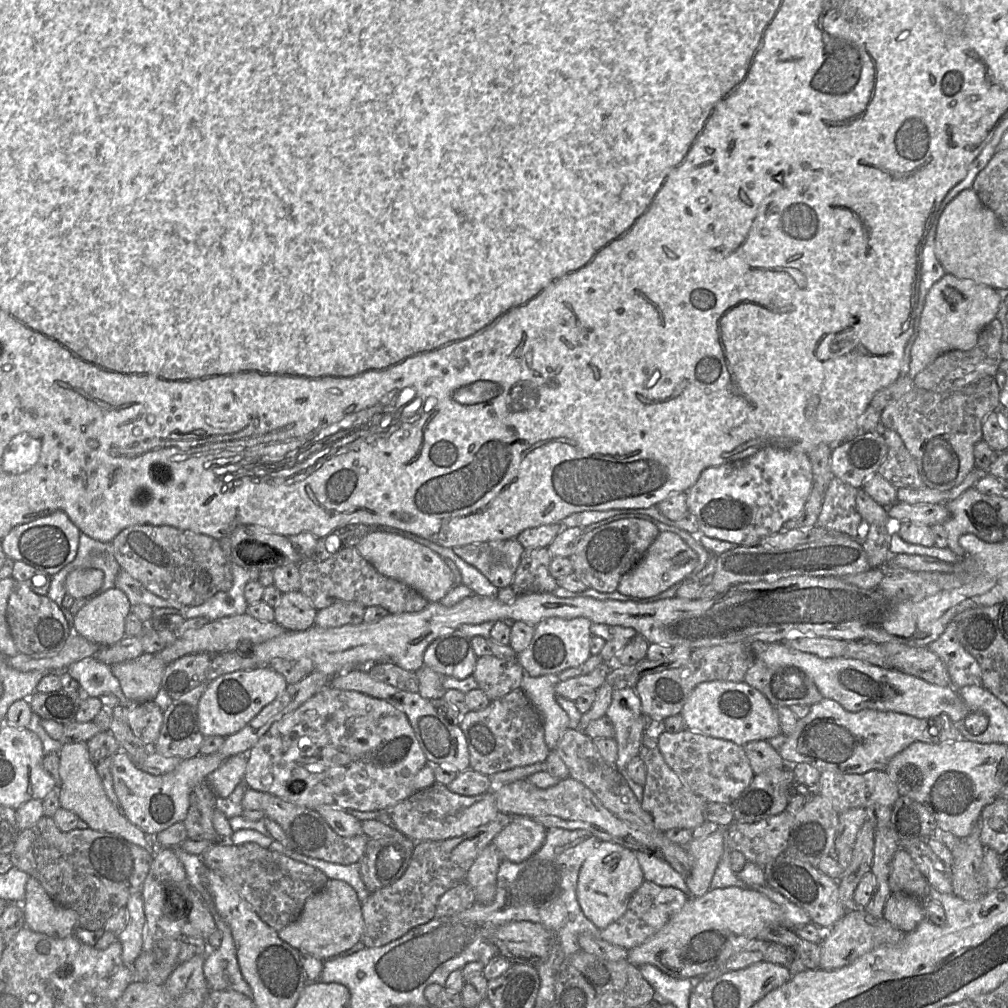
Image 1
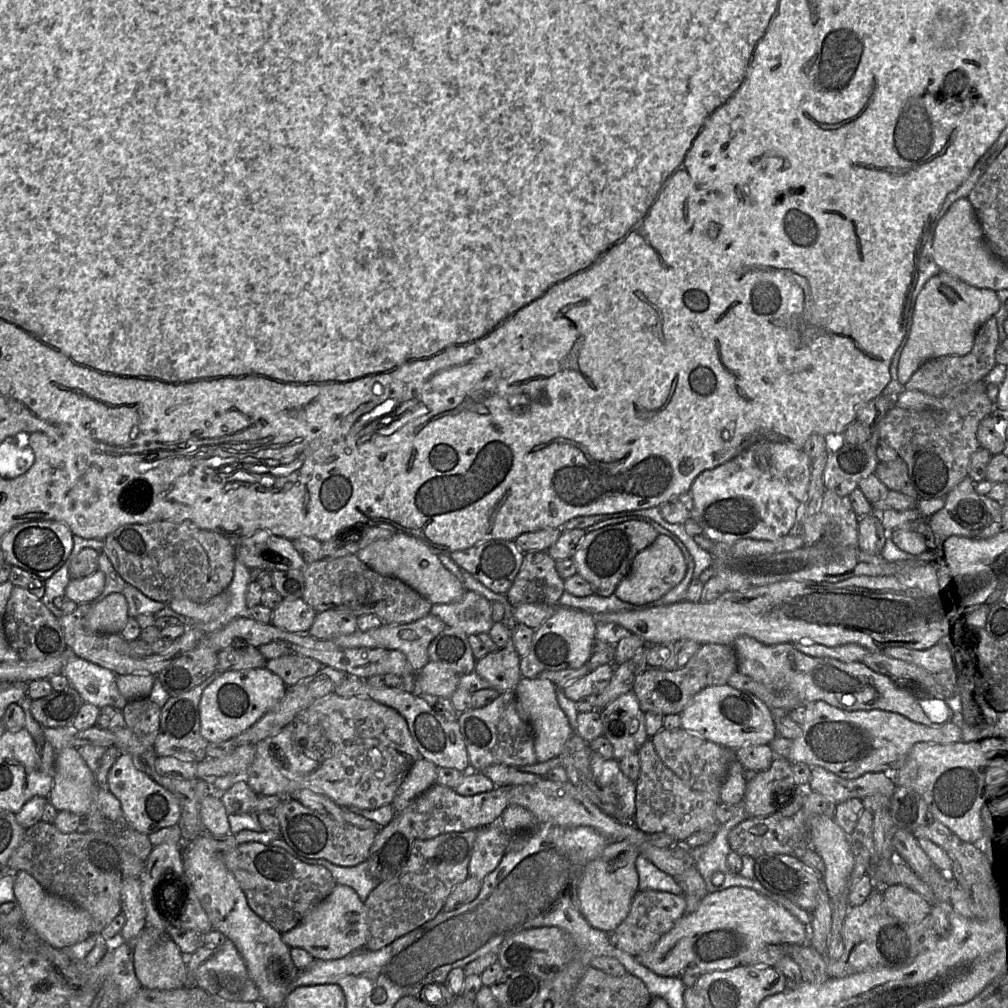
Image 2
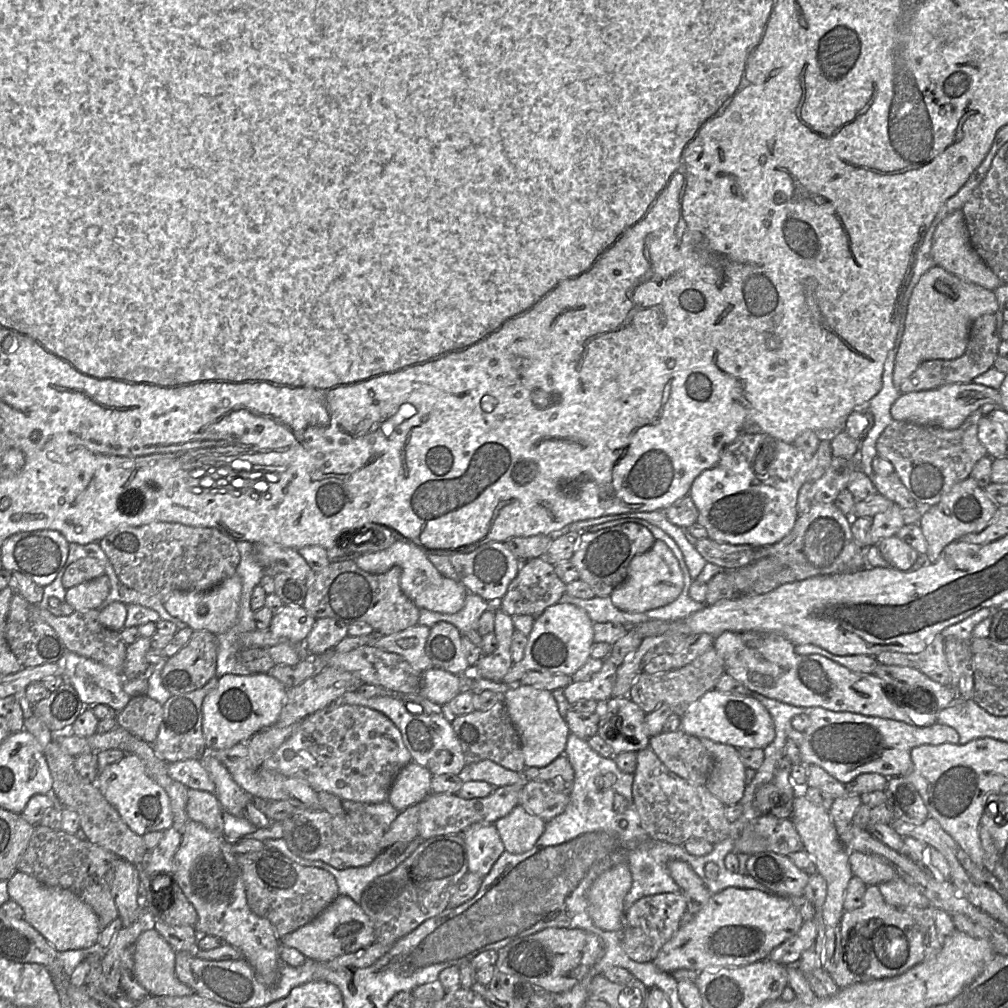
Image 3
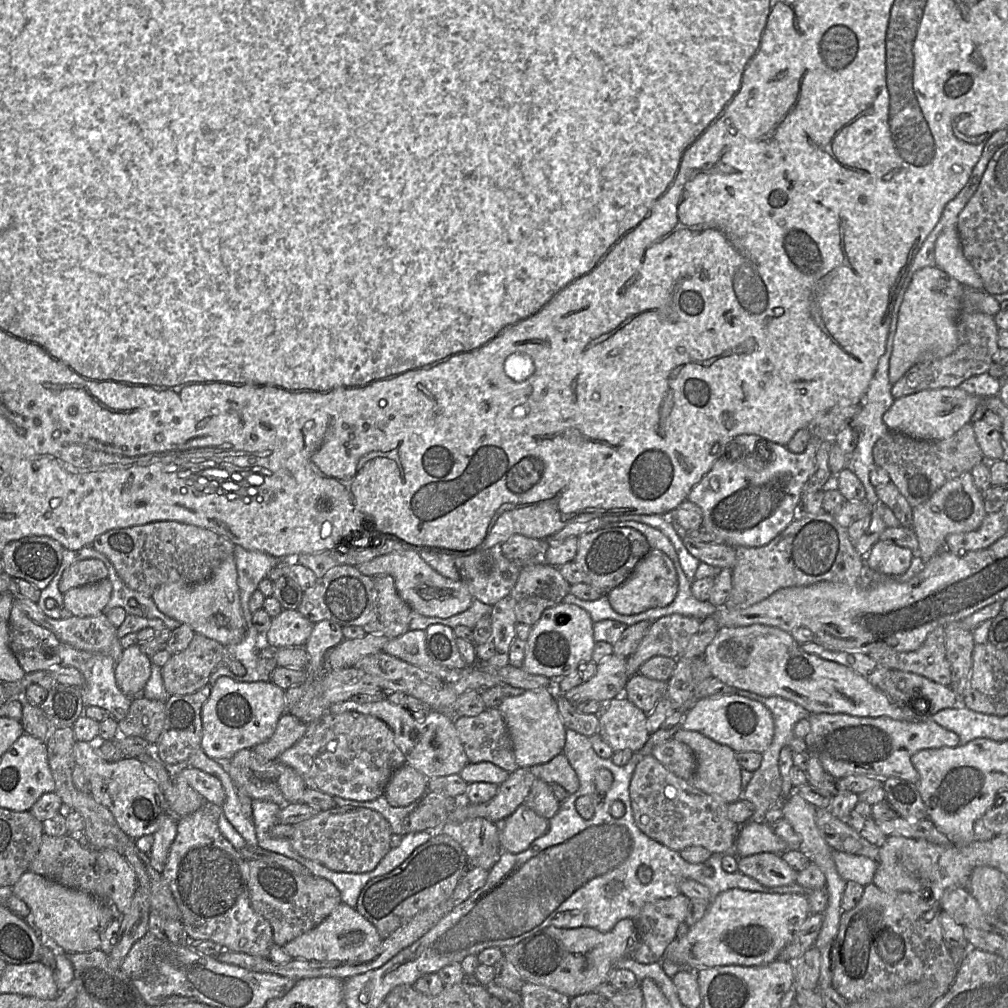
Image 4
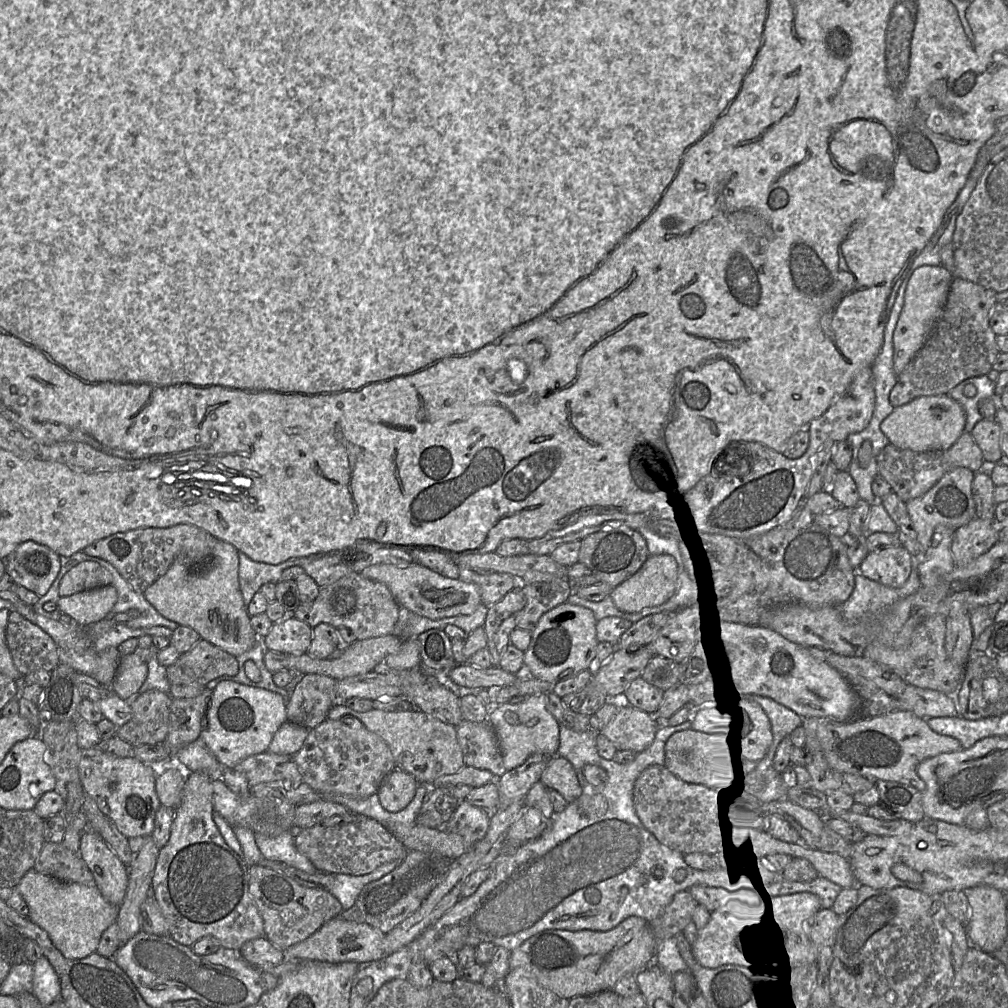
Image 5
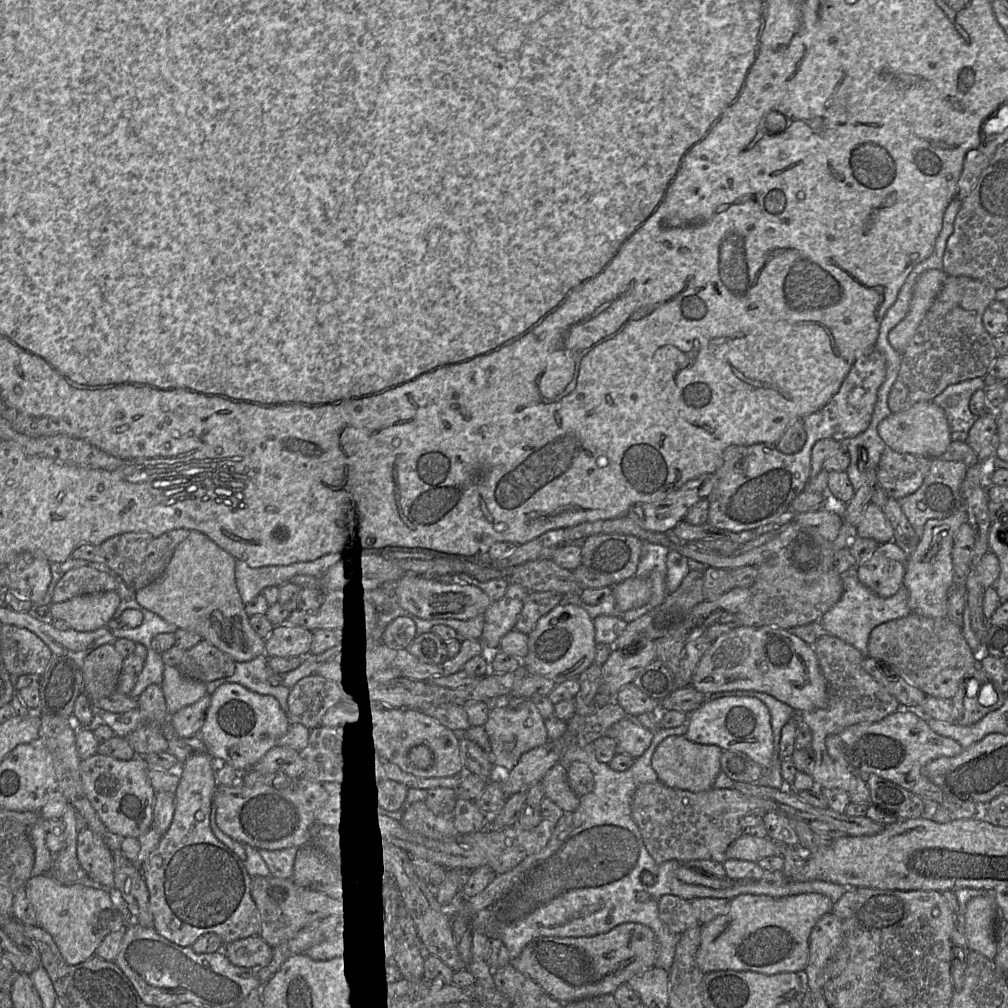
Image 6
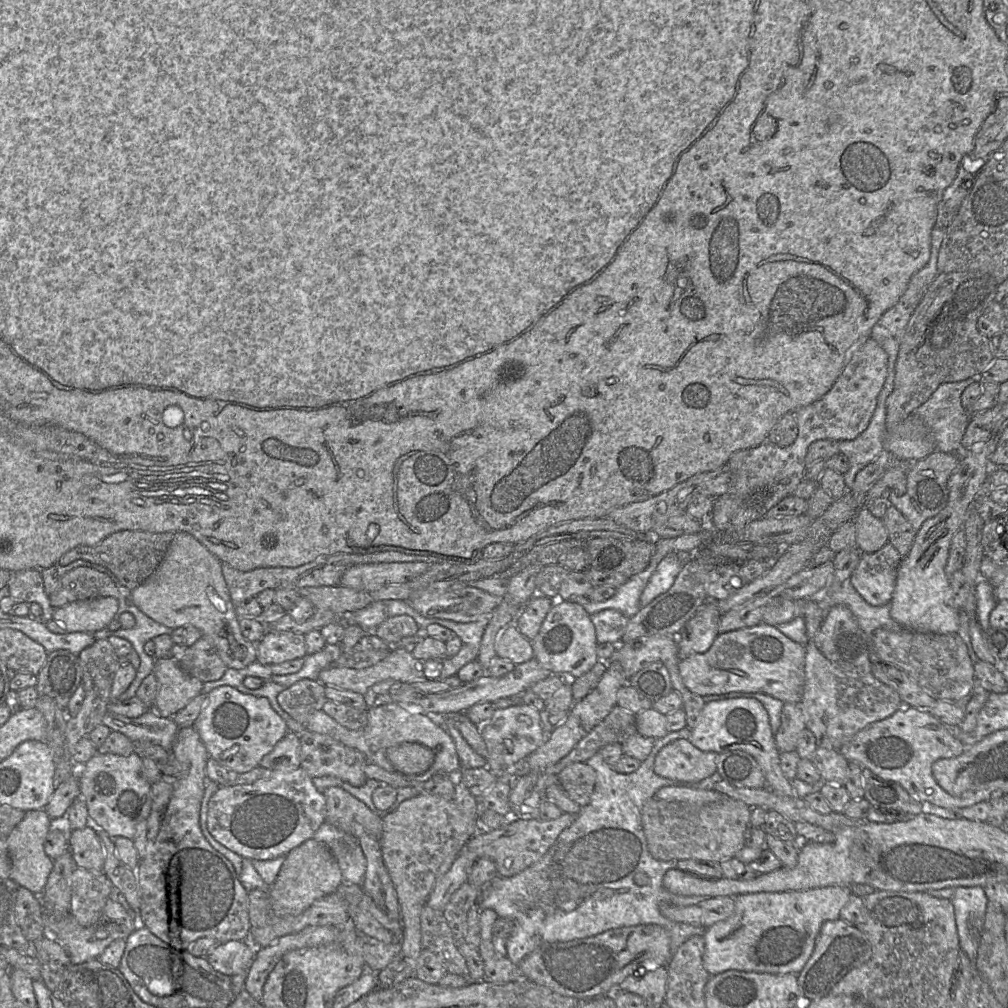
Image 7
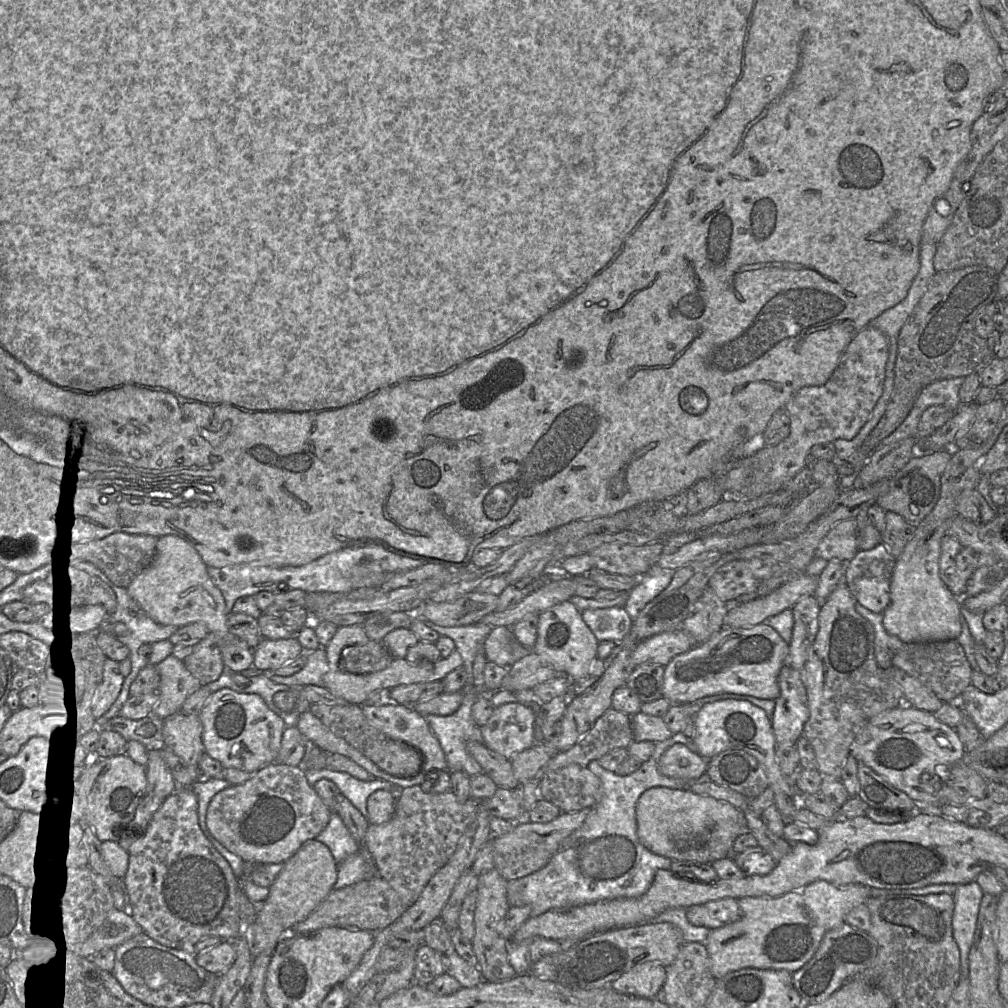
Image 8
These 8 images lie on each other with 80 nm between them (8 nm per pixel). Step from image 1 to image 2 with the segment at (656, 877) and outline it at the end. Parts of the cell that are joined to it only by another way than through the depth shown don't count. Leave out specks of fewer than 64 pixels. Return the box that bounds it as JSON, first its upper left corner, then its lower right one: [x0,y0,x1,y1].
[636,853,684,895]

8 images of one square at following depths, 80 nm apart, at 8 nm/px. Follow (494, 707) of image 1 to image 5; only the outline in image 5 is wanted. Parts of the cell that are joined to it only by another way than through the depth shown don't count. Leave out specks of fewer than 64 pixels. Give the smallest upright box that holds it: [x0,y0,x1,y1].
[456,720,507,778]

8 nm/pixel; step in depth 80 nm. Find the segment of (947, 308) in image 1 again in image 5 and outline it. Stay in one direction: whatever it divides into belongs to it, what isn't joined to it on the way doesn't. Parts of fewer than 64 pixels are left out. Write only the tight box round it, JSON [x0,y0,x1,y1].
[893,266,953,376]

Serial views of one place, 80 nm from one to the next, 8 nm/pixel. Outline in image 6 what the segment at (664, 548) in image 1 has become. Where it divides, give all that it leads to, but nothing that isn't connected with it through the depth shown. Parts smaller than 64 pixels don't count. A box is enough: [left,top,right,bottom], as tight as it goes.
[612,576,651,611]

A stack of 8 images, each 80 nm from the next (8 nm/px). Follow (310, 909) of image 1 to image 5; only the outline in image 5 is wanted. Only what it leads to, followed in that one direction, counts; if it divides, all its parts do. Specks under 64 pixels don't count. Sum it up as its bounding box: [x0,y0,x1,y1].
[286,914,385,965]

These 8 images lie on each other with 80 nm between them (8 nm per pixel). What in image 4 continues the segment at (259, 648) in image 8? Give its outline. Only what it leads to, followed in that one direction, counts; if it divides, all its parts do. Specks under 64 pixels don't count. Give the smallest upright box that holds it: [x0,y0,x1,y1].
[263,609,314,649]

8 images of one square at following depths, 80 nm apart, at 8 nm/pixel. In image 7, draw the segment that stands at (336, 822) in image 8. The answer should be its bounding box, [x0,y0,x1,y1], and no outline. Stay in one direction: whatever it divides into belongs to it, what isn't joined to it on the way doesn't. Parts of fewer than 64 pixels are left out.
[313,821,366,885]

